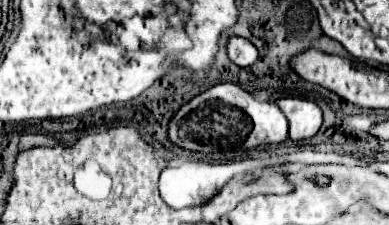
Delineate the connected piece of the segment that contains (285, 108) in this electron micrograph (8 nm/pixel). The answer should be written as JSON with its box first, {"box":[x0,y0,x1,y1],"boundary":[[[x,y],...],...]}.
{"box":[276,97,322,141],"boundary":[[[286,97],[276,101],[290,123],[290,139],[302,141],[314,137],[322,125],[322,111],[316,103],[300,97]]]}

